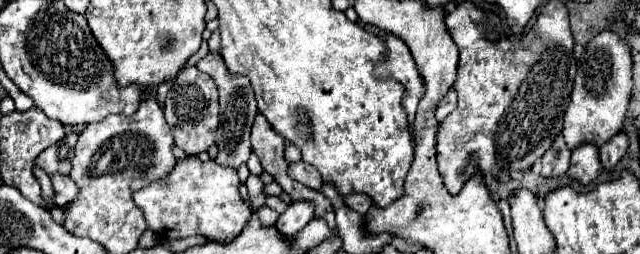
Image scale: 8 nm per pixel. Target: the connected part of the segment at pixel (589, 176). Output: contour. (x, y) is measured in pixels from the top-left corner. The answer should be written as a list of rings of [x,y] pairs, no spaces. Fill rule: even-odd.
[[[583,144],[579,152],[573,152],[567,178],[577,180],[579,184],[589,184],[599,176],[599,172],[601,172],[601,162],[599,162],[599,152],[595,146]]]

